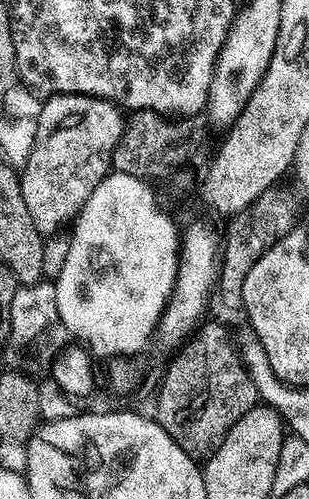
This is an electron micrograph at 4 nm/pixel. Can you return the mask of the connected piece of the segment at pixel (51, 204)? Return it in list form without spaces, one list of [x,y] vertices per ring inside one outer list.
[[[57,92],[45,101],[35,114],[37,135],[19,176],[34,227],[40,234],[51,235],[75,218],[94,187],[110,172],[112,153],[123,135],[126,117],[111,101],[81,93]]]

